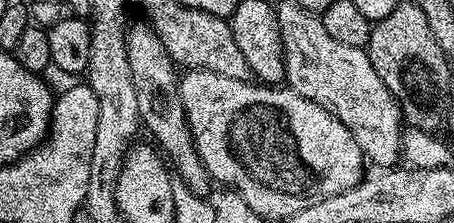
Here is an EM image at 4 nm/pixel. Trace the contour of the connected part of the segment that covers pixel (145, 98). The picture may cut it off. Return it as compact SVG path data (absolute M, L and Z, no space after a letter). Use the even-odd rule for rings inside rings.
M151 23L128 25L126 54L130 62L130 74L134 82L134 95L138 97L141 125L157 140L159 151L166 157L167 163L174 169L178 180L187 186L196 196L207 197L214 185L214 177L208 172L196 149L192 131L182 106L178 87L178 68L170 58L162 38L153 30Z

